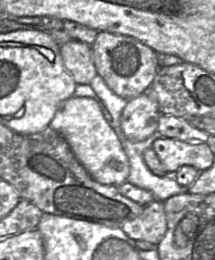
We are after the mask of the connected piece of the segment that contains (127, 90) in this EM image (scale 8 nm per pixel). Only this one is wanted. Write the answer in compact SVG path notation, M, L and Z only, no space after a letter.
M98 31L97 37L91 45L91 50L97 75L104 79L108 87L115 94L126 100L130 100L150 90L151 84L158 71L159 55L150 47L130 36Z

